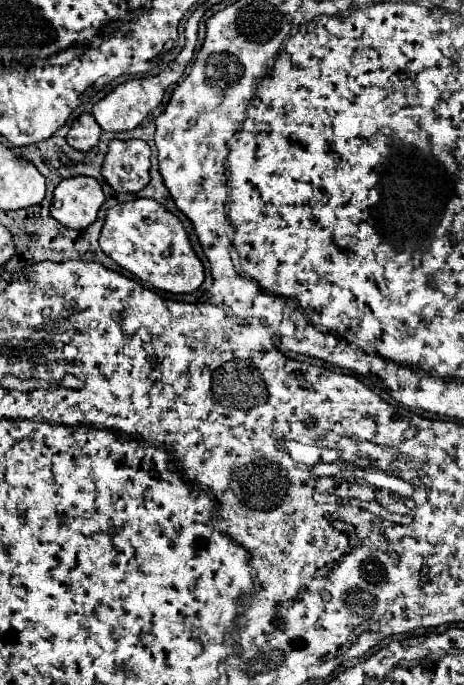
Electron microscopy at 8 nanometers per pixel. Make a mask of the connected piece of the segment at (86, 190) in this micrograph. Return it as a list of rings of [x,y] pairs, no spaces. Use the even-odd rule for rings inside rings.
[[[75,176],[59,182],[53,192],[51,216],[63,226],[83,230],[97,220],[97,212],[105,202],[101,184],[89,176]]]

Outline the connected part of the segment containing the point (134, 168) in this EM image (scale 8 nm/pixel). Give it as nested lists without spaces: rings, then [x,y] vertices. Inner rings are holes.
[[[111,140],[103,178],[117,192],[139,192],[149,182],[151,148],[143,140]]]

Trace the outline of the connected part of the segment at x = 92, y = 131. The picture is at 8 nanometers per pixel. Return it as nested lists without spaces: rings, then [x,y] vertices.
[[[81,114],[69,128],[67,144],[75,150],[91,150],[97,144],[101,132],[101,126],[95,122],[91,114]]]

